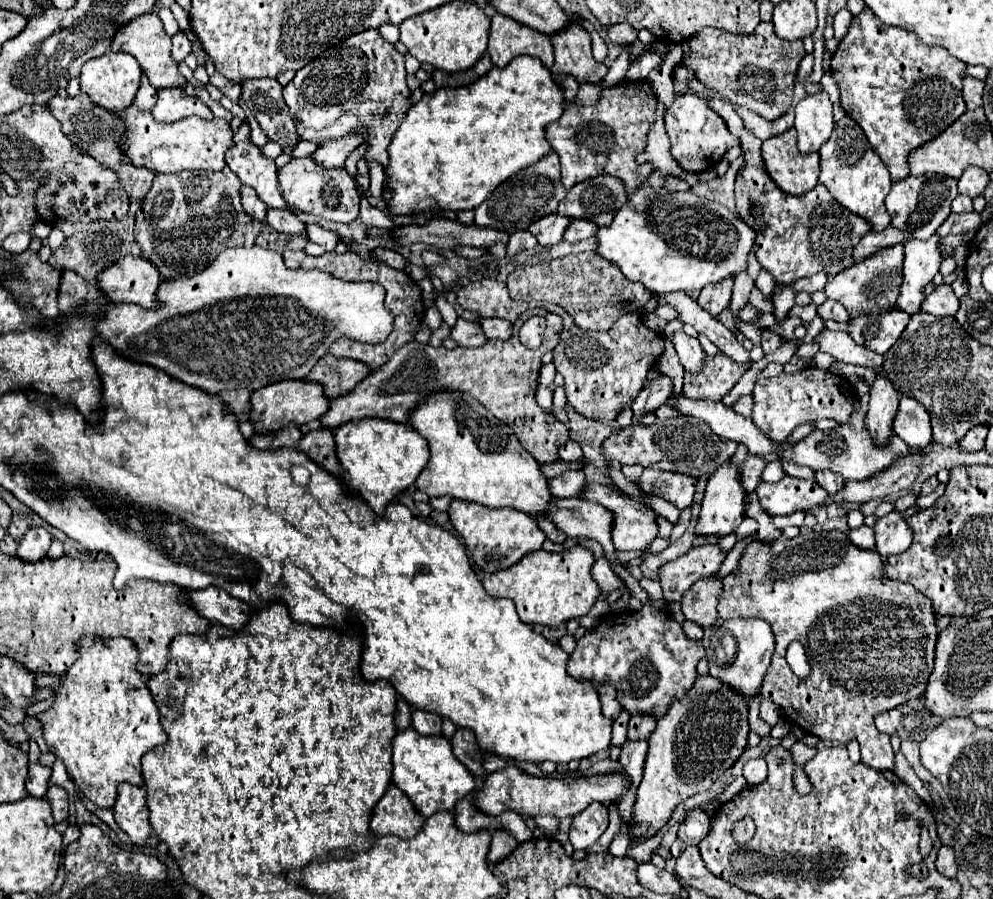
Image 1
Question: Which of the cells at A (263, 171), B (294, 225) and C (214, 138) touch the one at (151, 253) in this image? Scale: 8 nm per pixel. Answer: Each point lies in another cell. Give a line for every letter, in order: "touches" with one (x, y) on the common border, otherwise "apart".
A: touches (235, 174)
B: touches (280, 231)
C: touches (192, 169)

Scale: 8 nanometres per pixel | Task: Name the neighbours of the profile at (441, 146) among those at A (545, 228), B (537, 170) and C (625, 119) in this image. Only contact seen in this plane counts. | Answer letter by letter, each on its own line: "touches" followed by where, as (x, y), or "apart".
A: apart
B: touches (508, 178)
C: touches (549, 124)

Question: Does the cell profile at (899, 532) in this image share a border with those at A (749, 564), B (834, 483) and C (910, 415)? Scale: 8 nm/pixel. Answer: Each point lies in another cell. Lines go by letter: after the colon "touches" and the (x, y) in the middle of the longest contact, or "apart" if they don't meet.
A: touches (879, 553)
B: apart
C: apart

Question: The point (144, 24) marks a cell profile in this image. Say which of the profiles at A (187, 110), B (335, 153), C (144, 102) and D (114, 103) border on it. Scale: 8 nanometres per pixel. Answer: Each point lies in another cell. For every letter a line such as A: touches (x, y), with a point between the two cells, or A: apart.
A: touches (171, 87)
B: apart
C: touches (150, 81)
D: touches (132, 56)

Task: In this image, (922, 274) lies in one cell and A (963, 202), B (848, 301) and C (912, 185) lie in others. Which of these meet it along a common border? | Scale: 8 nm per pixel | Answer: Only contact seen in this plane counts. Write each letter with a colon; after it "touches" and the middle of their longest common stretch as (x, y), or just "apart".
A: apart
B: touches (902, 275)
C: touches (921, 239)

